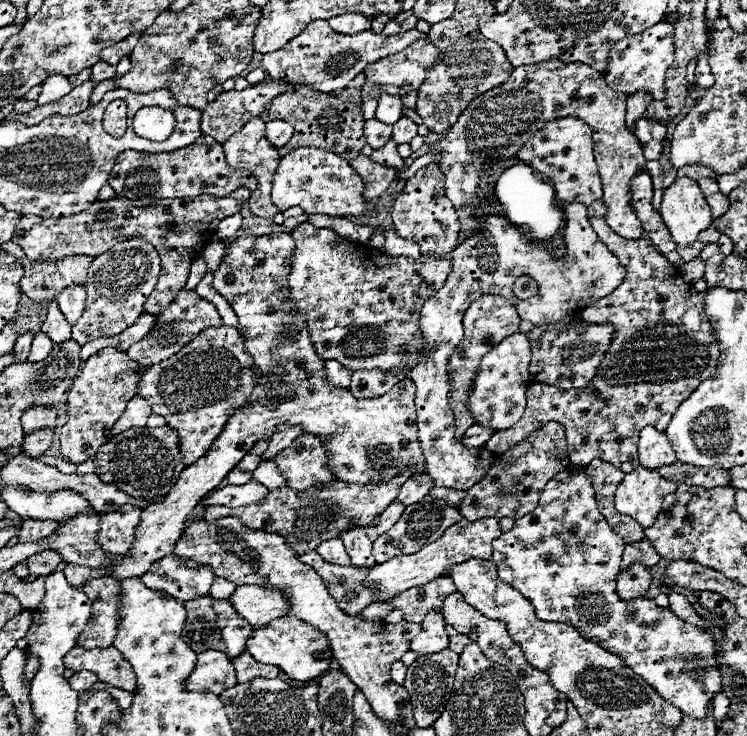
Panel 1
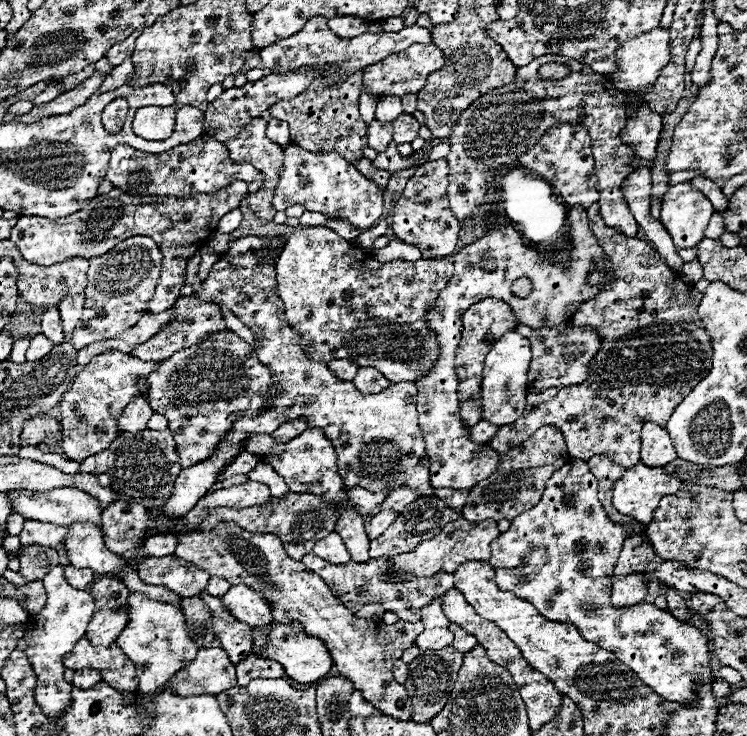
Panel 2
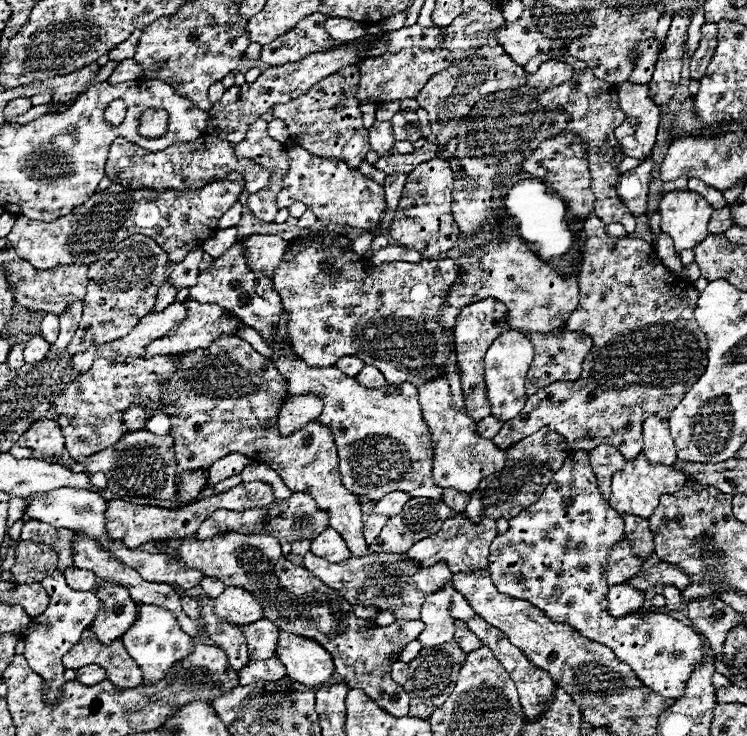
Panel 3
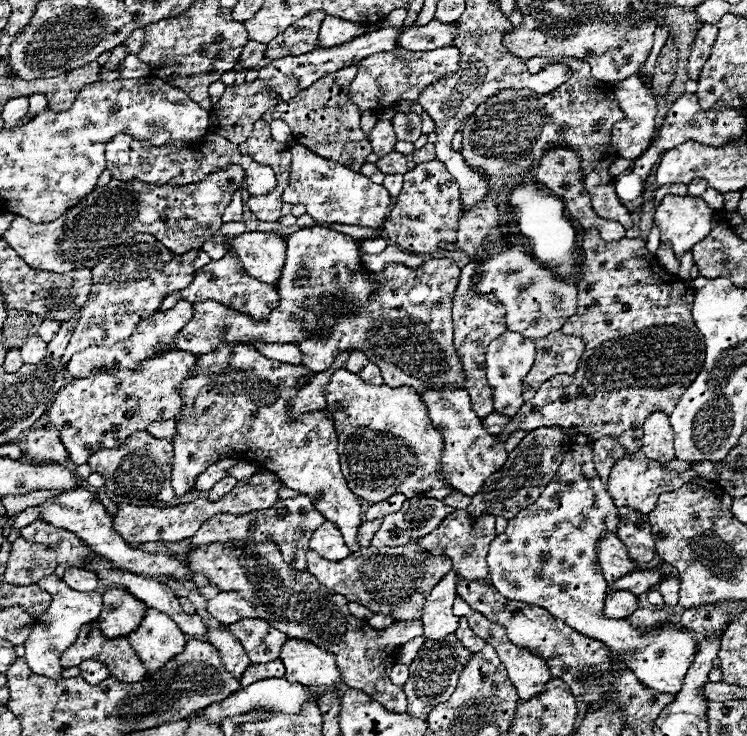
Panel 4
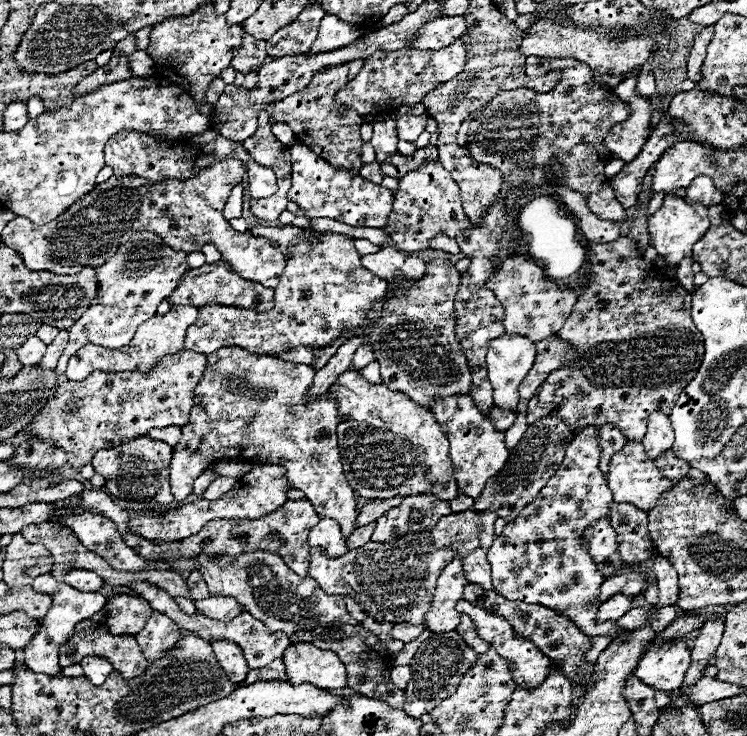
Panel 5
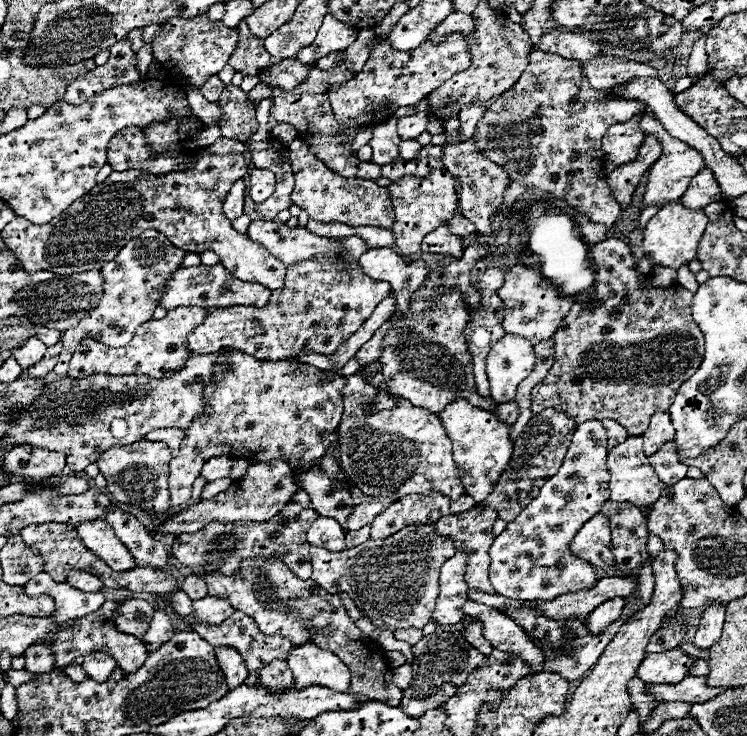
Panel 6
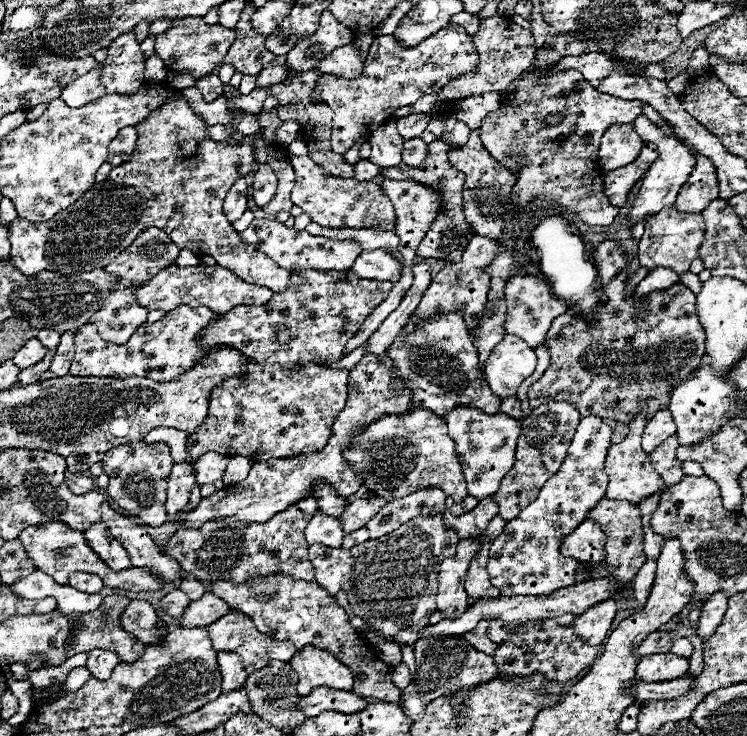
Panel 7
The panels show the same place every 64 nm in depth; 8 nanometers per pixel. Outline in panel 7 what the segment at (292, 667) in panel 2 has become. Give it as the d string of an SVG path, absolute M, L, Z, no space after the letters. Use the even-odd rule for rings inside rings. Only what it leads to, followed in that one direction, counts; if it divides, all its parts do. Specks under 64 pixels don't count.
M304 646L298 650L290 666L298 674L298 694L306 696L316 686L328 686L334 690L352 690L352 672L336 656L316 646Z

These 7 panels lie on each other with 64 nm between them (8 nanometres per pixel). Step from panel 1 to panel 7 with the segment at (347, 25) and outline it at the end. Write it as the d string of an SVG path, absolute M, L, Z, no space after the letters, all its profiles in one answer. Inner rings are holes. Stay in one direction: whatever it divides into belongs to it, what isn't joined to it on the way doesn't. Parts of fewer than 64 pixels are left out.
M328 10L320 16L320 28L314 36L300 40L296 48L286 56L286 62L296 72L306 72L316 68L322 58L326 58L334 48L342 48L354 40L354 32L340 24Z

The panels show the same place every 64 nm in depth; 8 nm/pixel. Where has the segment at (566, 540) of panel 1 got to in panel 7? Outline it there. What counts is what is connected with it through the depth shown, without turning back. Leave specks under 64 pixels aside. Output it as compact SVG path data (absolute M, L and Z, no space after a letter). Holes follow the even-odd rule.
M598 416L582 418L562 468L550 476L538 498L510 520L504 532L492 542L488 574L492 586L496 586L502 596L548 596L558 588L592 580L582 570L580 560L560 552L560 544L606 496L604 460L610 448L610 436L610 426L606 426ZM648 654L636 667L636 678L642 682L666 682L682 678L688 672L688 658L668 654Z

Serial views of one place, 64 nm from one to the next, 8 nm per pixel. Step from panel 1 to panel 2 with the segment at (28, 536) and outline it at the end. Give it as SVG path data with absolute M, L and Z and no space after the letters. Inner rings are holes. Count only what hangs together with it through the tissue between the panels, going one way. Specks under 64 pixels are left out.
M26 520L24 522L24 530L20 534L20 542L26 544L42 544L42 546L50 546L54 550L60 552L60 564L68 566L68 556L64 552L62 540L66 536L66 528L58 526L58 524L50 524L50 522L38 522L38 520Z

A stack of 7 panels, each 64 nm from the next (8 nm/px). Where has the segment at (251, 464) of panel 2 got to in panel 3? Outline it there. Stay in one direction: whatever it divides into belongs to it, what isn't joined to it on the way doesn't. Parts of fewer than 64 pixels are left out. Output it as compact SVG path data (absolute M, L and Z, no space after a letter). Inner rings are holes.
M230 454L218 462L214 462L210 466L210 472L208 472L208 486L214 486L218 484L222 478L228 478L232 474L238 474L242 472L242 468L246 468L248 464L254 464L254 460L250 460L248 456L244 454Z

